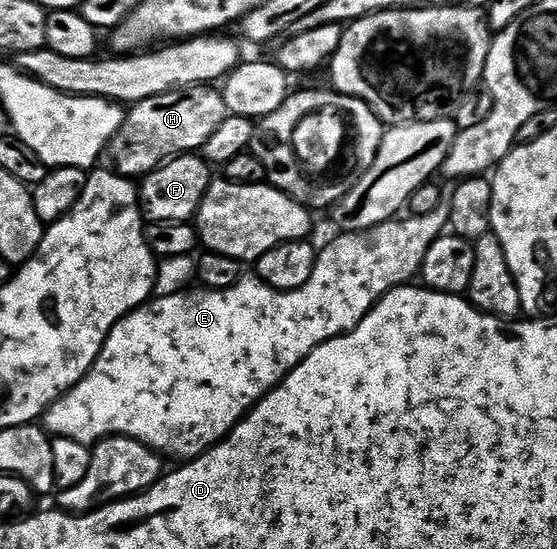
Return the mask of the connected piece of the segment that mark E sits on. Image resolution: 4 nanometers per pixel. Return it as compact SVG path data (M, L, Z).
M441 207L438 210L430 210L430 214L409 215L407 219L393 218L384 224L369 228L366 234L340 234L337 240L330 241L325 248L321 247L317 251L314 274L310 274L310 282L306 282L306 286L302 286L298 290L279 292L277 288L272 288L265 280L261 280L259 276L244 274L241 275L237 284L226 290L196 286L189 291L179 292L173 296L156 296L149 300L145 307L136 309L135 312L124 316L115 324L89 372L44 411L43 427L53 437L70 438L74 442L89 446L95 446L99 440L105 440L107 436L129 436L142 442L148 448L153 448L160 453L161 457L173 456L176 462L195 460L203 452L213 448L221 440L225 440L234 430L234 426L240 423L240 419L247 416L248 411L266 393L273 392L277 386L283 384L285 378L318 346L322 346L327 340L333 340L336 336L343 336L345 332L354 331L362 322L362 318L366 318L366 314L379 302L380 297L392 291L393 288L407 285L419 277L420 267L426 258L426 250L430 250L430 246L448 228L448 214Z

